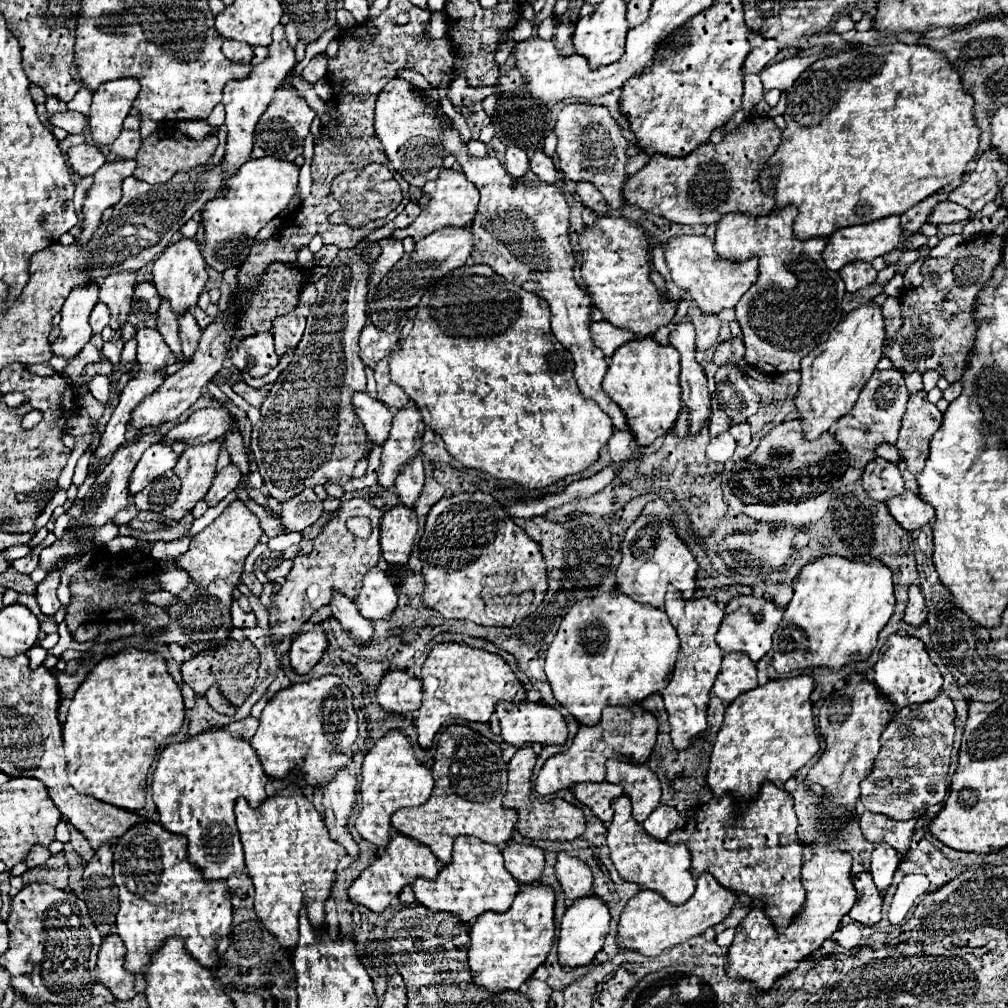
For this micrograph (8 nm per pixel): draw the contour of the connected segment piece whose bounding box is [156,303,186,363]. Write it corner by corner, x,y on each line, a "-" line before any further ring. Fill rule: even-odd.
160,303
160,305
162,305
160,311
158,311
160,321
158,321
158,327
156,327
156,329
160,331
160,335
164,337
166,345
172,349
172,353
176,355
176,361
178,361
178,363
184,363
186,357
182,355
182,349
180,349
180,337
178,337
176,319
174,319
174,315
172,315
168,303

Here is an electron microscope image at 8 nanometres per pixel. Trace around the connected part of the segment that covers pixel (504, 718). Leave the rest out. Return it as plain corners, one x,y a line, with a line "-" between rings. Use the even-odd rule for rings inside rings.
502,701
500,705
496,705
496,715
498,715
498,721
500,721
504,743
514,745
518,749
524,747
524,745
532,745
532,743
564,745
566,739
568,739
568,725
566,725
564,717
558,713
558,709
552,709
548,705
528,703
528,701
514,705
514,703

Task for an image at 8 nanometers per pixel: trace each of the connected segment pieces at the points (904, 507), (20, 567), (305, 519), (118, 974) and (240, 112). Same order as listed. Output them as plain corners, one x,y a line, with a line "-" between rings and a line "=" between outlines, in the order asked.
904,491
898,497
892,497
886,501
886,507
890,509
890,515
906,529
916,531
928,525
934,519
934,507
924,503
918,495
912,491
=
30,553
30,555
26,555
26,557
22,557
22,559
16,559
16,561
12,561
12,567
16,569
16,571
20,571
20,573
26,573
26,575
30,575
36,567
38,567
38,559
40,559
40,555
34,555
34,553
=
304,489
304,493
282,505
282,517
290,531
304,531
312,523
316,523
322,513
322,501
312,489
=
110,935
104,939
100,953
98,953
98,981
110,989
110,993
120,999
128,1001
136,995
134,991
134,975
124,969
124,943
118,935
=
276,25
272,31
272,45
268,47
268,57
254,65
248,77
238,81
228,81
224,87
224,107
226,107
226,129
228,129
228,141
226,141
226,159
222,163
224,167
224,179
232,177
242,163
250,159
252,143
254,143
254,127
260,119
260,115
266,111
268,103
274,97
276,87
286,79
286,75
294,69
294,49
288,45
284,25

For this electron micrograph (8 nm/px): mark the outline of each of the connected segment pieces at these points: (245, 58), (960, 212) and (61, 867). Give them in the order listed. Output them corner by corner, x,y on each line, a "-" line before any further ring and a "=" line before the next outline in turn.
224,41
222,45
222,53
234,61
234,63
250,63
252,59
252,47
248,43
242,43
242,41
=
944,201
938,203
936,209
932,209
928,221
932,221
932,225
940,225
940,223
964,223
968,219
968,209
964,209
962,205
=
58,853
46,861
44,867
28,869
22,875
24,883
50,883
56,889
68,889
68,865
64,853

